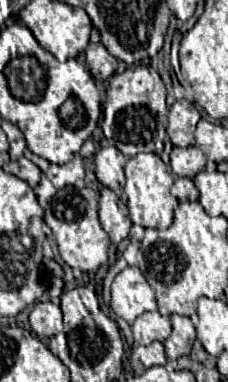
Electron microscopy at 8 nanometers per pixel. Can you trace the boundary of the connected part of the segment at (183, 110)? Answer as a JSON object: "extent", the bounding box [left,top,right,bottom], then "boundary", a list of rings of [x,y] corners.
{"extent":[168,100,200,146],"boundary":[[[176,100],[168,112],[168,136],[174,146],[192,146],[200,112],[190,100]]]}

